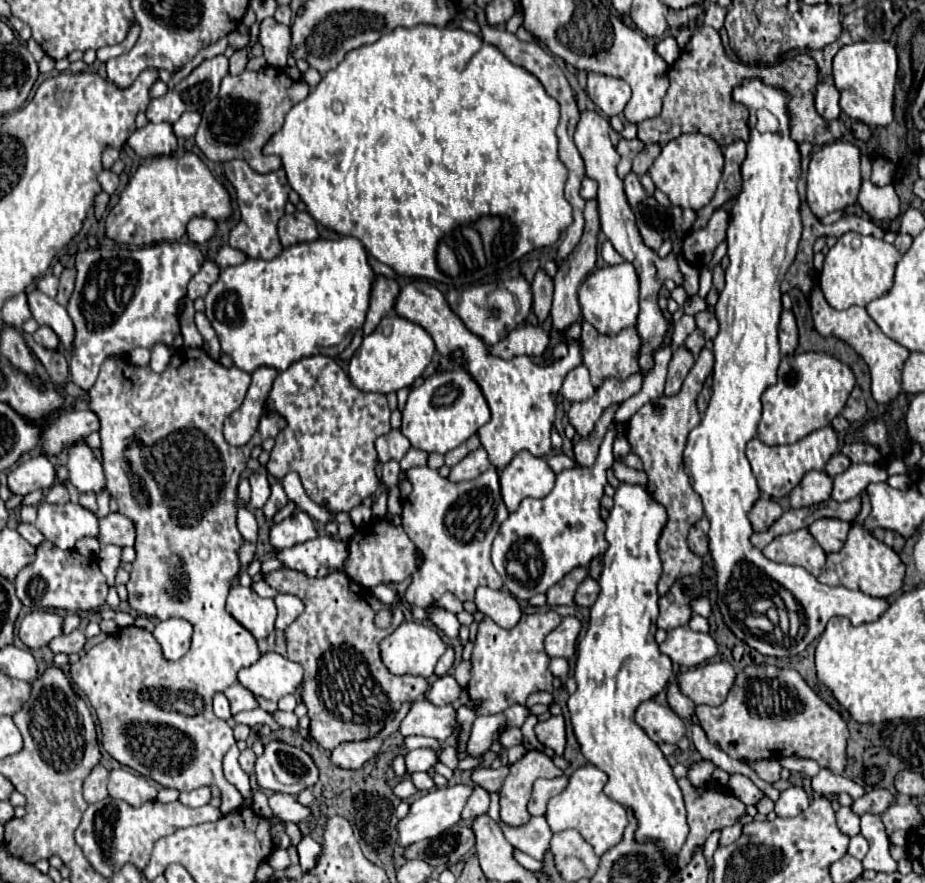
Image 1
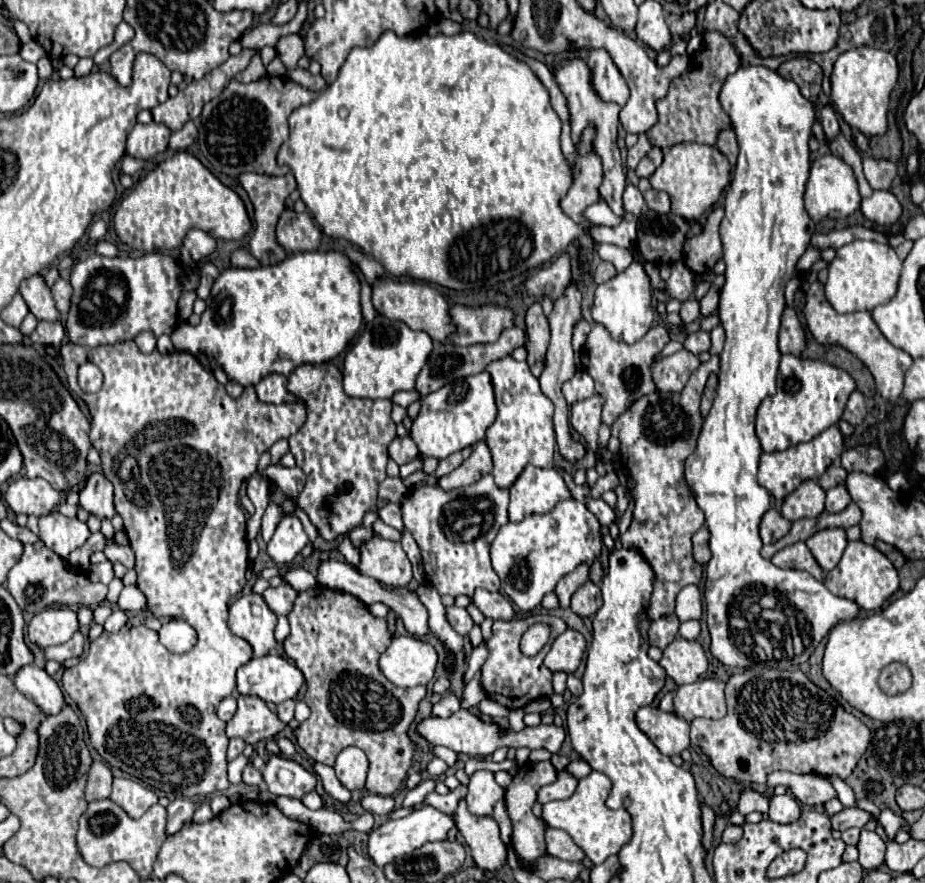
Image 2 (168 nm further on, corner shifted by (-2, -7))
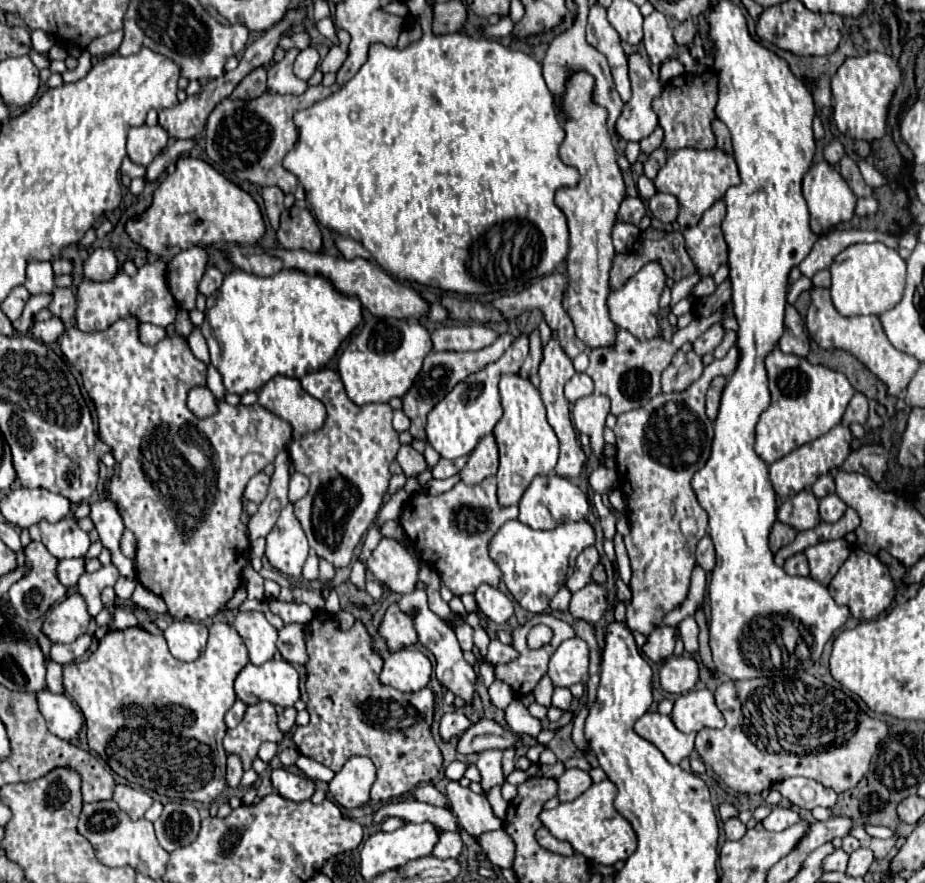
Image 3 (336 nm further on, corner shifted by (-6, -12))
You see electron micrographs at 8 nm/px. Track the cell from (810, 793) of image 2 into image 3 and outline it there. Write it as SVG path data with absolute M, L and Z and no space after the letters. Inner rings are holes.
M787 778L775 784L773 790L779 790L783 798L789 798L795 806L805 810L811 810L815 806L831 808L837 802L837 794L831 788L825 788L823 784L809 778Z

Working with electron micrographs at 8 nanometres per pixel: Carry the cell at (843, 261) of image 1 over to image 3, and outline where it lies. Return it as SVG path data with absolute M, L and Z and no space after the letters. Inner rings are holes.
M881 242L851 244L829 266L831 272L831 298L841 316L869 316L891 310L901 298L905 288L905 260L897 250Z

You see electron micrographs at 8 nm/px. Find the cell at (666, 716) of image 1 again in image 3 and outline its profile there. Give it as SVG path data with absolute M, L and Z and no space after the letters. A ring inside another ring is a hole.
M645 712L635 722L633 730L641 738L653 742L671 764L679 764L683 758L687 758L693 752L695 734L679 732L671 722L671 718L659 712Z

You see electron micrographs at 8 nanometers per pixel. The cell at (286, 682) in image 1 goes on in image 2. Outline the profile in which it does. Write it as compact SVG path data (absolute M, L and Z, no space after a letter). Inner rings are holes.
M279 655L253 657L247 665L243 665L237 671L237 691L241 695L255 695L265 703L275 703L275 705L283 703L285 699L295 699L303 683L305 683L303 673L293 663L289 663L285 657Z

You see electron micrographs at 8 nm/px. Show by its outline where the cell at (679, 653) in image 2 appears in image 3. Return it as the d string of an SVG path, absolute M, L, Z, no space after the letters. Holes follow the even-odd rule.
M689 656L667 658L659 670L659 684L665 692L671 694L685 694L693 690L697 678L699 678L697 662Z

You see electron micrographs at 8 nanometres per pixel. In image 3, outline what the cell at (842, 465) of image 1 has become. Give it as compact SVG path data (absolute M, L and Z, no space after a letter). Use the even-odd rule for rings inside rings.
M823 474L819 476L819 480L811 486L811 492L815 494L815 498L823 498L827 494L835 492L835 482L833 482L833 474Z

